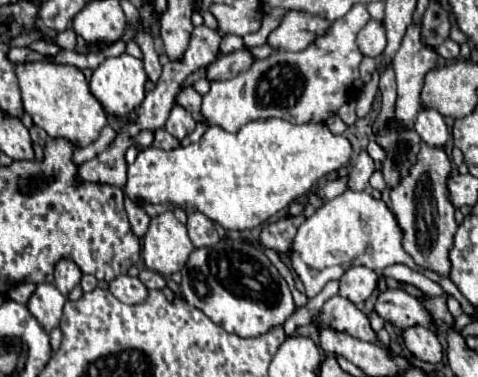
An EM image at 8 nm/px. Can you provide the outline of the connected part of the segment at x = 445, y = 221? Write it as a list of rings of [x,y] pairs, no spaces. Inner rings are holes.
[[[420,143],[418,163],[410,167],[410,175],[406,175],[398,187],[390,189],[392,211],[402,229],[402,245],[406,253],[418,265],[440,275],[450,273],[448,251],[458,227],[454,221],[454,205],[450,203],[450,195],[446,195],[446,179],[450,177],[450,171],[452,161],[442,147],[426,147],[426,143]]]

